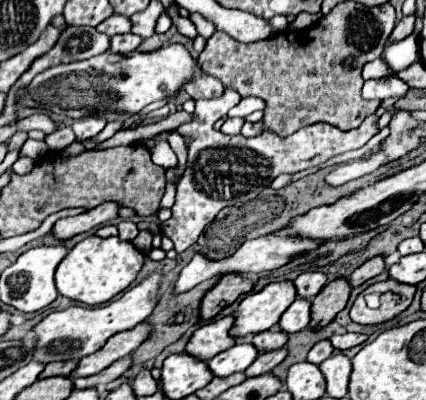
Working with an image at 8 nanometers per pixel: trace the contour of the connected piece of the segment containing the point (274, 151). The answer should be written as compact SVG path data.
M224 89L220 97L213 99L196 99L194 117L190 123L184 123L180 129L186 131L180 135L190 137L188 145L188 163L186 173L178 183L176 189L176 203L172 207L172 217L160 225L162 233L174 243L174 249L178 253L186 251L190 245L196 243L196 239L202 235L204 227L210 225L216 217L216 213L224 207L240 207L260 195L260 191L270 185L278 175L282 173L298 173L308 167L320 165L328 161L330 157L336 157L340 153L360 149L366 145L376 133L378 133L378 115L368 115L358 129L352 131L338 131L336 127L330 127L328 123L318 123L310 127L302 127L290 137L278 137L270 133L262 133L260 137L230 137L220 131L204 131L212 127L218 119L226 115L230 107L234 107L240 101L240 95L232 89Z

